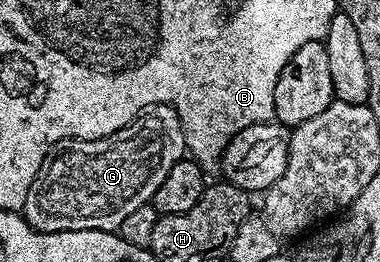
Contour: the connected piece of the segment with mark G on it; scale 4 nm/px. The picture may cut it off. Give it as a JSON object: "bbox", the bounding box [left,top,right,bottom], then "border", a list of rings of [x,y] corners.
{"bbox":[22,104,189,234],"border":[[[156,104],[146,112],[132,117],[119,130],[108,132],[104,138],[68,138],[60,141],[54,156],[48,157],[33,180],[23,201],[22,216],[41,234],[70,230],[101,230],[115,232],[122,220],[137,207],[150,203],[161,180],[169,176],[169,168],[185,156],[189,143],[174,106]]]}

